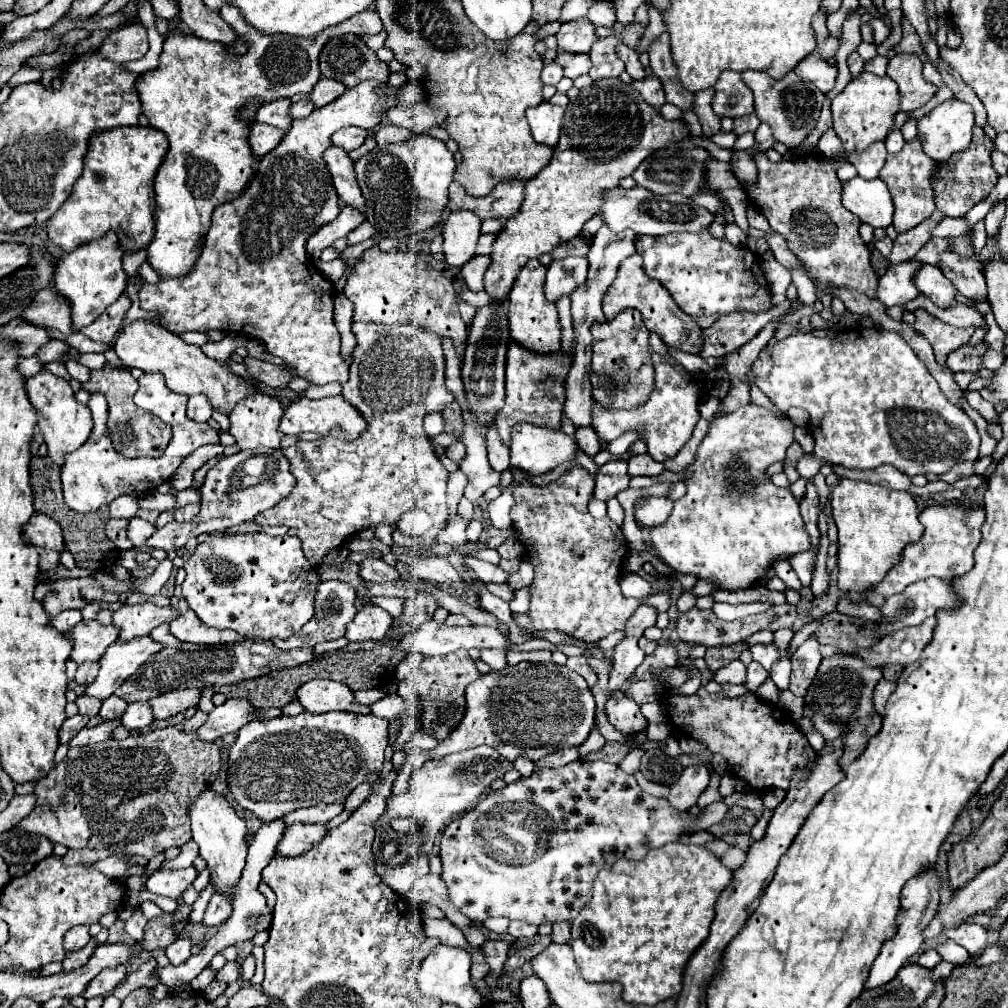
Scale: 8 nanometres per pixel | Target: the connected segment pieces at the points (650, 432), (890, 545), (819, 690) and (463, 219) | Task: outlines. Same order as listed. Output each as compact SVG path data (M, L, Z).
M654 349L652 363L654 363L654 389L646 403L634 407L632 411L626 409L604 409L600 403L594 403L592 407L592 429L602 441L614 441L620 435L628 431L638 431L642 435L642 441L648 445L648 455L656 461L666 461L674 457L682 445L690 439L694 425L698 423L698 403L702 397L700 381L688 373L688 371L676 371L672 363L668 363Z
M842 477L830 493L830 505L838 527L838 587L848 593L860 593L882 581L888 569L896 563L896 557L900 557L900 549L904 549L908 541L920 539L924 533L924 527L918 521L916 501L906 491L894 491L868 481L850 481L848 477Z
M840 653L822 659L818 673L812 685L808 687L804 699L806 699L808 715L812 713L812 725L826 741L842 739L844 753L840 759L844 765L850 765L854 757L858 757L858 753L864 751L868 739L874 737L874 733L882 727L882 717L876 713L872 703L872 693L880 679L882 679L882 671L878 667L870 667L858 655L852 657Z
M450 209L444 221L444 261L452 267L462 267L476 253L476 241L480 237L480 217L474 211Z

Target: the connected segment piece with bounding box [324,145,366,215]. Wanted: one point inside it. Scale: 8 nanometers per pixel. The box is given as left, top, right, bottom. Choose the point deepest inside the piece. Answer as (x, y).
(341, 166)

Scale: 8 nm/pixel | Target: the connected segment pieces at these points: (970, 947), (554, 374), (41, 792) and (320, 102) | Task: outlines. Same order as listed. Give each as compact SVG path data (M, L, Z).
M966 923L956 929L948 929L948 933L944 933L944 935L948 939L956 941L958 945L962 945L970 955L986 951L990 945L988 931L982 925L974 925L974 923Z
M510 341L508 357L506 357L506 405L496 415L496 425L502 441L508 445L510 427L516 421L528 421L534 425L560 429L562 423L562 407L566 401L566 377L572 367L572 357L566 357L564 351L554 353L532 353Z
M196 711L194 717L166 729L130 735L120 741L108 739L102 743L68 749L68 755L36 783L36 809L24 821L20 821L20 827L70 849L108 849L110 853L122 851L130 855L144 855L146 859L152 859L156 853L168 847L184 845L192 837L188 809L220 771L218 745L204 743L196 737L196 729L204 723L204 717L206 713Z
M322 77L318 81L318 85L312 89L312 93L308 95L308 99L314 103L314 107L324 107L328 103L332 103L336 97L340 97L344 93L344 85L340 81L332 81L332 79L326 79Z

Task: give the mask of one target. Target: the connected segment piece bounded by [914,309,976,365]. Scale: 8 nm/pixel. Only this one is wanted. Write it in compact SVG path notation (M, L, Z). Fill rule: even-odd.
M916 309L914 315L916 315L914 329L920 331L930 341L938 365L946 365L948 353L952 353L960 345L968 343L970 337L974 335L974 331L976 331L976 327L966 327L966 329L952 327L952 325L948 325L948 323L936 319L936 317L932 317L924 309Z

